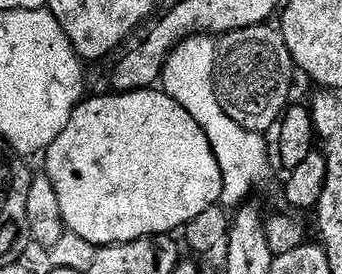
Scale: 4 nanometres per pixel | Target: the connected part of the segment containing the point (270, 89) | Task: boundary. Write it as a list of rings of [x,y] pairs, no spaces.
[[[261,25],[258,27],[247,27],[246,29],[238,29],[237,31],[231,31],[230,34],[223,36],[219,40],[218,50],[216,53],[216,96],[218,101],[222,105],[222,109],[226,113],[226,117],[230,117],[230,121],[238,121],[238,125],[242,125],[242,129],[247,131],[259,131],[261,133],[268,133],[268,130],[275,128],[279,124],[283,114],[288,110],[290,106],[290,100],[288,98],[292,95],[292,78],[298,75],[298,68],[292,61],[292,54],[290,49],[286,49],[286,41],[279,30],[272,25]]]

